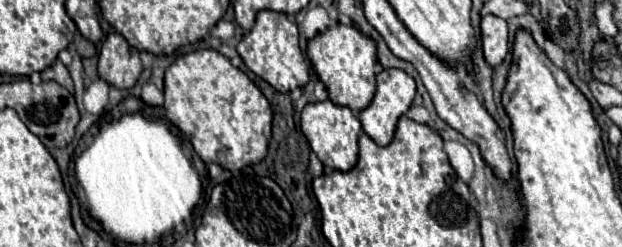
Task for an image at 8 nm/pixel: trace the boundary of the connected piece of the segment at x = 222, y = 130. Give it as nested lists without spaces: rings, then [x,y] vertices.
[[[200,49],[178,57],[168,69],[164,77],[164,109],[170,123],[174,123],[192,143],[198,157],[210,165],[216,163],[228,171],[238,171],[246,165],[260,163],[268,153],[270,141],[270,125],[272,125],[272,109],[260,89],[236,69],[224,55],[214,49]]]

